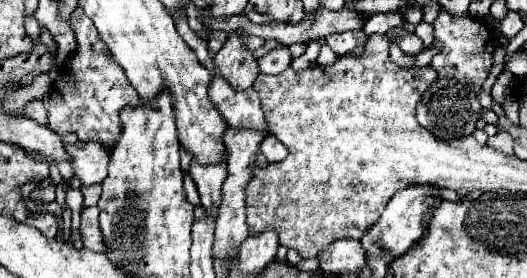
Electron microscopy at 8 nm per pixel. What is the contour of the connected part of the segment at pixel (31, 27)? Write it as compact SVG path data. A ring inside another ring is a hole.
M25 17L25 33L27 33L27 37L31 37L33 41L39 39L39 35L41 35L43 29L45 29L45 25L41 25L35 17Z

